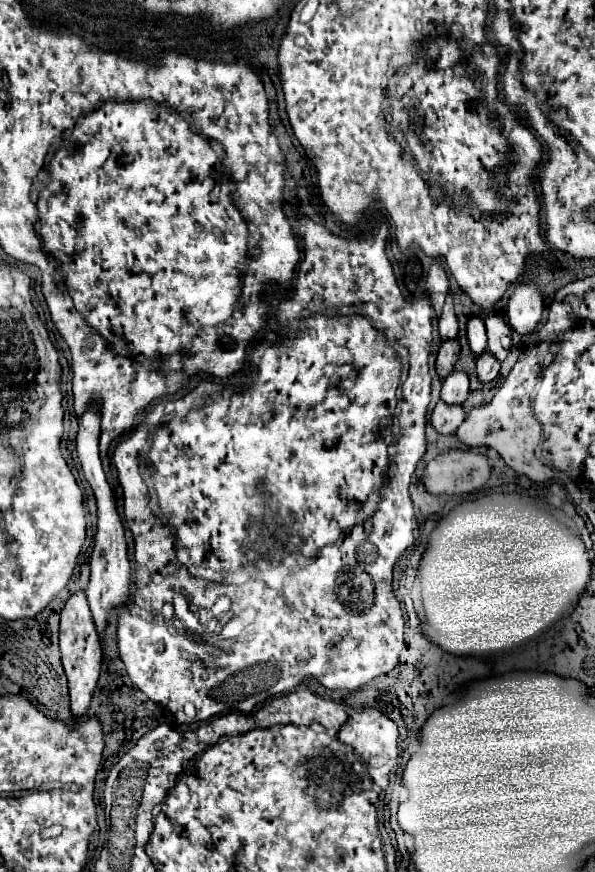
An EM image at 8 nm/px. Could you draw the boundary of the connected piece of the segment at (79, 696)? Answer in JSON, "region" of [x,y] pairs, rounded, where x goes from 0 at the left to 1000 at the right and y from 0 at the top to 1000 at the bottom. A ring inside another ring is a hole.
{"region":[[[126,679],[106,702],[103,702],[103,722],[99,722],[99,741],[103,741],[103,759],[109,766],[109,775],[116,780],[116,800],[119,800],[119,819],[123,823],[143,821],[150,814],[150,805],[160,796],[166,771],[170,771],[170,741],[163,732],[163,722],[153,709],[150,690],[143,679]]]}

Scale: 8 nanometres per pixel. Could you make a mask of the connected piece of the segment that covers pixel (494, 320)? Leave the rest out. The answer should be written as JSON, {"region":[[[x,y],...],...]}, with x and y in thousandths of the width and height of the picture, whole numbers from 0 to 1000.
{"region":[[[825,360],[815,365],[815,376],[818,376],[818,388],[822,388],[822,404],[839,415],[845,415],[859,399],[859,378],[852,369],[839,360]]]}

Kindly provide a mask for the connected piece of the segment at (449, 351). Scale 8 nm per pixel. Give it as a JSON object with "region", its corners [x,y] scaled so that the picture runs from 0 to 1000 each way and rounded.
{"region":[[[745,392],[741,394],[738,406],[734,406],[734,417],[731,417],[734,420],[734,431],[741,436],[748,436],[761,427],[768,408],[771,408],[771,392]]]}

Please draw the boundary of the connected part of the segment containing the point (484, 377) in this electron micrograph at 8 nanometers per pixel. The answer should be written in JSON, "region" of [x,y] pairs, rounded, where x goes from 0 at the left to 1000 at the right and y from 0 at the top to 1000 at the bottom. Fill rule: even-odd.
{"region":[[[822,404],[808,406],[808,411],[802,413],[802,433],[805,433],[805,438],[818,440],[818,438],[829,438],[835,431],[839,431],[839,415]]]}

